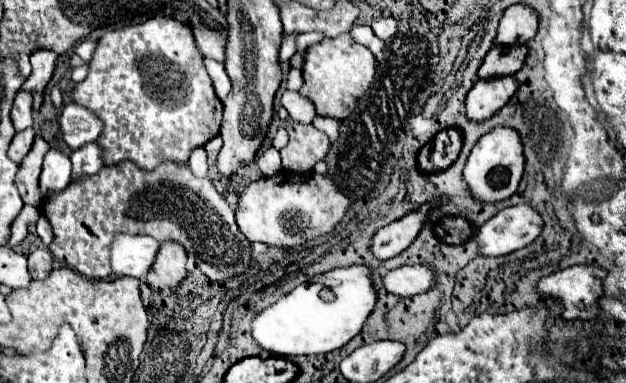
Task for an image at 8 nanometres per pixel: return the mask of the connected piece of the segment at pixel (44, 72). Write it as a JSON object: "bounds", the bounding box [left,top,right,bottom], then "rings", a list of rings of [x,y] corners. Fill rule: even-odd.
{"bounds":[22,48,58,110],"rings":[[[44,48],[42,50],[34,50],[32,56],[30,56],[32,74],[28,76],[28,80],[22,86],[22,90],[32,92],[32,96],[34,96],[34,110],[38,110],[42,106],[42,94],[44,94],[46,84],[52,78],[56,60],[58,60],[58,54],[50,52],[50,50],[44,50]]]}

